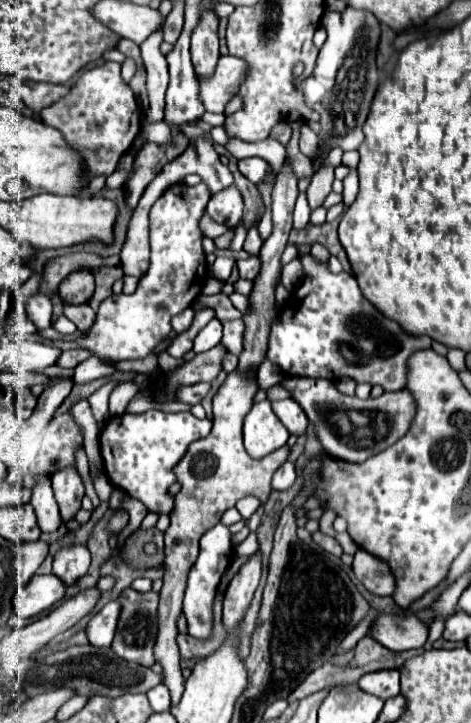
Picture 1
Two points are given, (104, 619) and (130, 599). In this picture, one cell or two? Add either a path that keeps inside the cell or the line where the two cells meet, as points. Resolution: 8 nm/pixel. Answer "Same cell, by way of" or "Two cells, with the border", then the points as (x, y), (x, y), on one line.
Two cells, with the border (111, 647), (115, 635), (115, 630), (117, 629), (117, 620), (120, 614), (120, 602), (118, 601), (118, 599)

